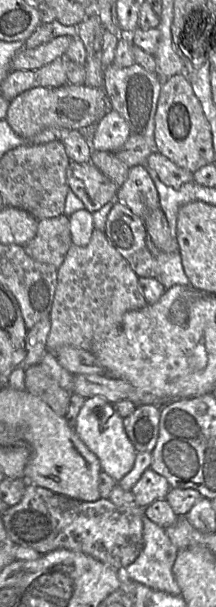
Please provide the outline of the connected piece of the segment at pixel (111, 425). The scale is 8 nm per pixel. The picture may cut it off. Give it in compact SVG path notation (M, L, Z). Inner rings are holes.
M100 395L85 399L73 424L73 428L84 444L98 457L103 471L116 482L121 480L133 468L137 451L128 438L123 417L114 408L114 404Z

